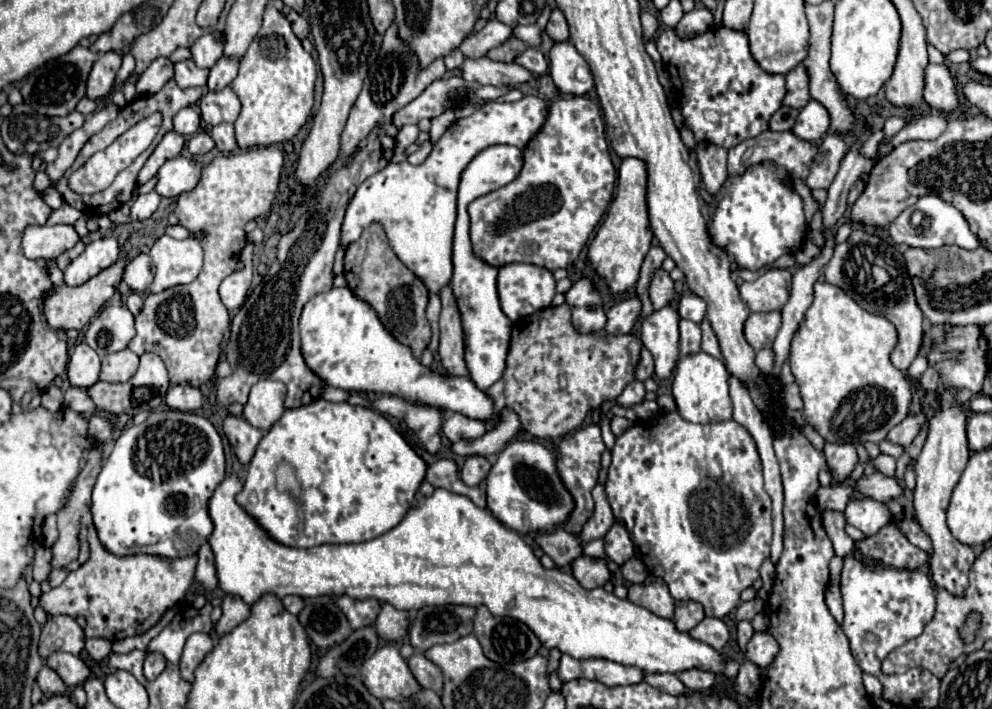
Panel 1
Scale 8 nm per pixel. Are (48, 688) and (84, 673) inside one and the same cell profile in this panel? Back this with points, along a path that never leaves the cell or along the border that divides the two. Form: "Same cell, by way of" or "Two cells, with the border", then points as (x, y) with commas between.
Two cells, with the border (45, 665), (50, 666), (52, 670), (55, 670), (60, 675), (60, 678), (62, 678), (64, 684), (66, 684), (66, 686), (69, 688), (69, 691)

